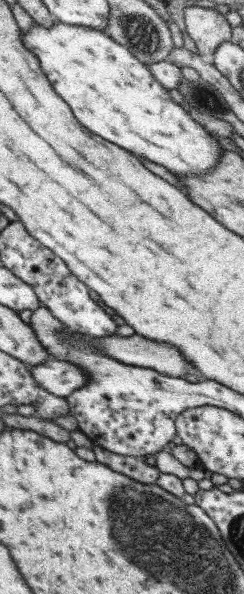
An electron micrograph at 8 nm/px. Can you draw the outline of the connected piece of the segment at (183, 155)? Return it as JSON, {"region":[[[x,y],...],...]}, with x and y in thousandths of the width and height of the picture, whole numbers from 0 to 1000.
{"region":[[[242,37],[176,49],[143,39],[90,66],[156,99],[230,160],[279,173],[311,204],[385,227],[541,261],[615,268],[689,291],[820,298],[893,278],[906,246],[730,173],[705,172],[607,113],[422,54]]]}

